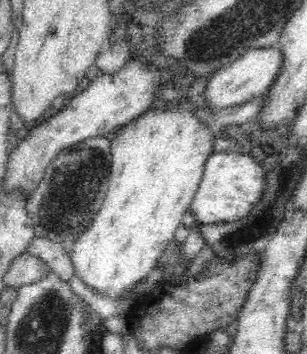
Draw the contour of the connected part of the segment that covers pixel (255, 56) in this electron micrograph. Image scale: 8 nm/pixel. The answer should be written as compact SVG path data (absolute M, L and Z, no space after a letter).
M276 47L252 48L246 50L236 62L218 70L206 85L204 100L211 109L237 106L264 95L270 90L282 68L281 50Z

